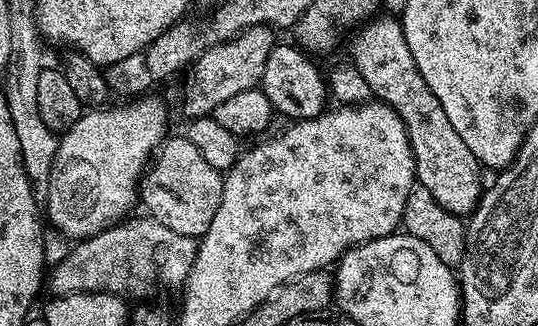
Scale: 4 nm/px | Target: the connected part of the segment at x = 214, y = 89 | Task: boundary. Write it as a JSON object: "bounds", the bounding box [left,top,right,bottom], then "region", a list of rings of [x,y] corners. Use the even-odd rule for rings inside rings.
{"bounds":[181,26,276,118],"region":[[[251,26],[232,40],[215,43],[196,59],[190,68],[181,93],[181,105],[186,118],[214,114],[217,105],[229,101],[234,94],[254,90],[263,79],[265,63],[276,44],[274,30],[268,26]]]}

